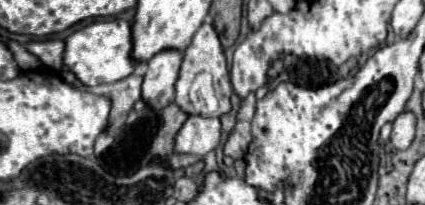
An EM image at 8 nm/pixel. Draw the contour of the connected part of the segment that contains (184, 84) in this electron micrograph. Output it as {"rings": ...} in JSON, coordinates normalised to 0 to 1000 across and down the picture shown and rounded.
{"rings":[[[485,98],[471,146],[456,166],[447,224],[433,244],[433,283],[428,283],[428,322],[424,322],[424,361],[419,361],[419,390],[414,390],[414,478],[409,498],[442,556],[452,566],[456,556],[456,527],[452,527],[452,498],[442,488],[442,439],[456,400],[456,380],[471,361],[471,351],[489,351],[499,371],[499,400],[504,400],[504,429],[508,429],[508,468],[513,468],[513,566],[522,566],[527,546],[541,537],[541,380],[536,380],[536,322],[532,322],[532,283],[527,283],[527,244],[522,244],[522,215],[513,195],[513,166],[499,127],[494,98]]]}

